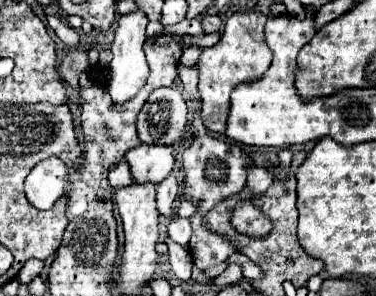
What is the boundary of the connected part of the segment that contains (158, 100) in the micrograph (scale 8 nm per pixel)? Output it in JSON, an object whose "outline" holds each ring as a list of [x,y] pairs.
{"outline":[[[160,87],[138,115],[138,139],[146,145],[176,145],[184,139],[188,109],[176,87]]]}

